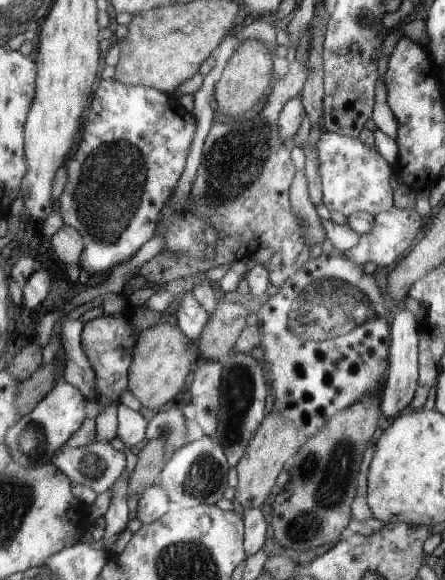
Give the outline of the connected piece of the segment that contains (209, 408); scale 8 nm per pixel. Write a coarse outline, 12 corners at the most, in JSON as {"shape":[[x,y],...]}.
{"shape":[[198,360],[188,388],[204,435],[217,427],[221,361]]}

